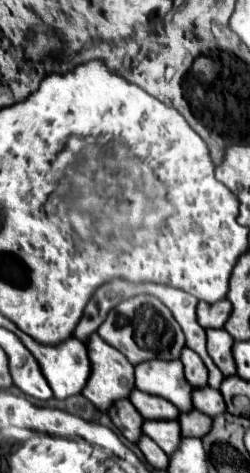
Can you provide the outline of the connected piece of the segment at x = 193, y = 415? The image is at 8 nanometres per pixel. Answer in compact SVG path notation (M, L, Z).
M190 410L190 412L178 416L178 424L180 424L182 436L202 438L204 434L210 432L212 418L208 418L206 414L202 414L202 412L198 412L198 410Z

